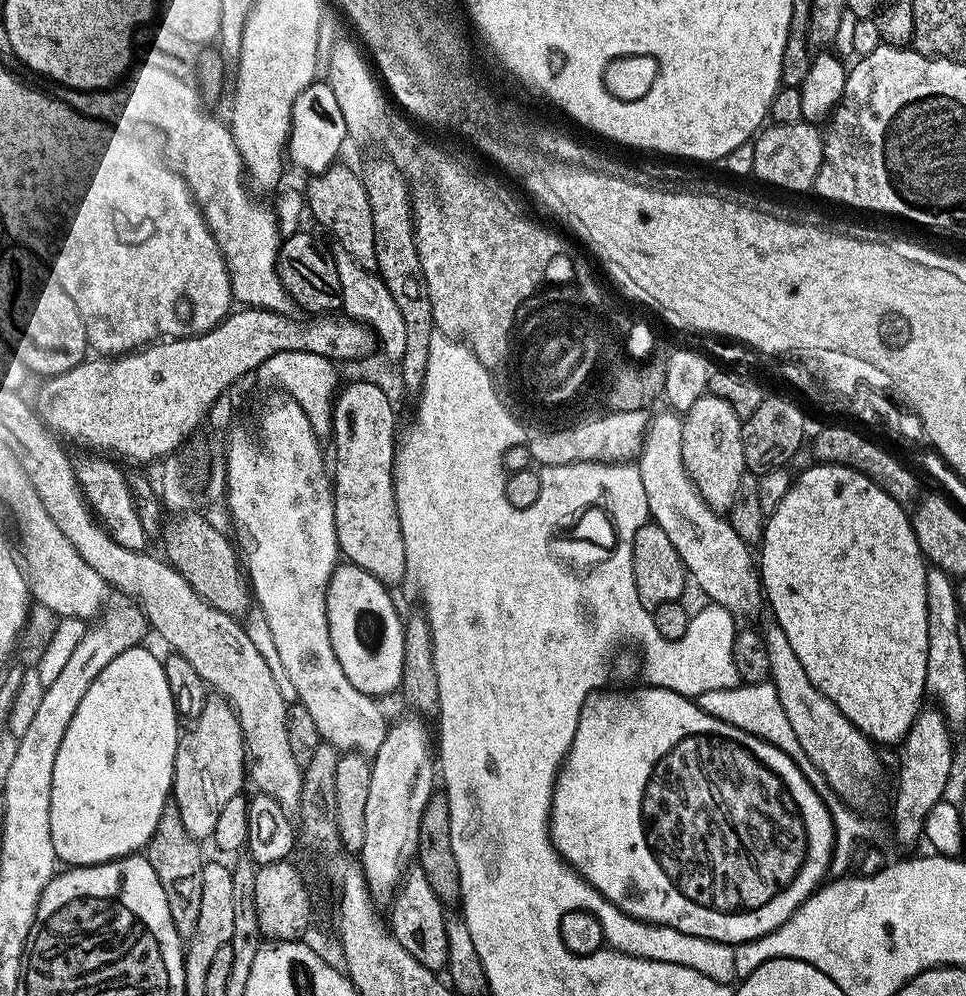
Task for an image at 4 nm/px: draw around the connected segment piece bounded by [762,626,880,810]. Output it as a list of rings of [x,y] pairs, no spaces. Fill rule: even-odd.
[[[779,626],[763,629],[762,635],[770,650],[771,683],[778,690],[778,698],[782,702],[782,710],[786,710],[786,718],[790,718],[790,727],[798,737],[802,750],[806,750],[806,758],[822,770],[826,782],[840,799],[853,808],[863,809],[863,804],[871,798],[872,792],[868,784],[872,784],[880,776],[880,756],[877,745],[852,725],[850,718],[806,678],[806,669],[798,662],[798,654],[794,654],[794,646],[786,638]]]

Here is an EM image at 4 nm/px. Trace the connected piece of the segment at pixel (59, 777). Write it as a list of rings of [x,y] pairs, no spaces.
[[[147,647],[131,648],[126,654],[114,658],[102,674],[98,674],[94,686],[82,698],[82,706],[78,706],[78,714],[74,714],[74,722],[70,722],[70,730],[66,730],[66,738],[62,742],[62,750],[58,750],[58,762],[54,762],[54,782],[52,783],[52,805],[50,806],[50,830],[54,838],[54,850],[57,861],[61,865],[74,868],[93,868],[99,864],[110,864],[113,860],[124,860],[147,849],[148,843],[158,830],[158,822],[162,822],[162,814],[170,807],[170,797],[176,783],[176,756],[180,752],[182,739],[182,720],[176,713],[174,698],[171,697],[166,670],[161,657],[147,652]]]

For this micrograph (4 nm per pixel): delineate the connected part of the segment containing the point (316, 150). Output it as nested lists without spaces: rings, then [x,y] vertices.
[[[326,82],[311,84],[298,98],[292,111],[292,136],[288,139],[287,159],[308,172],[309,177],[320,176],[337,163],[344,143],[349,143],[345,115],[338,106],[337,95]]]

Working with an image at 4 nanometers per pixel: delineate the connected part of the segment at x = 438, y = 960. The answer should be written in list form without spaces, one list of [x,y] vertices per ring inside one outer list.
[[[418,866],[409,867],[392,905],[392,922],[390,930],[402,948],[412,954],[420,964],[437,974],[448,967],[449,944],[446,932],[446,906],[438,898],[426,872]]]

